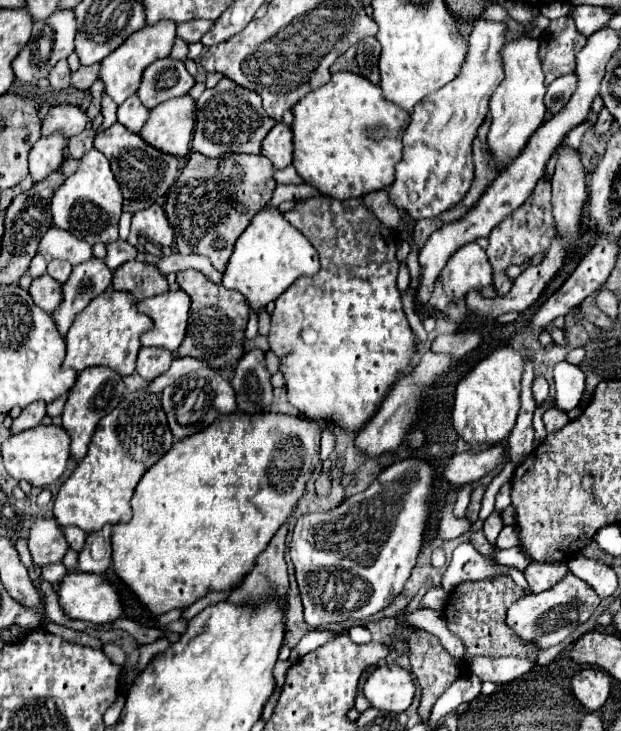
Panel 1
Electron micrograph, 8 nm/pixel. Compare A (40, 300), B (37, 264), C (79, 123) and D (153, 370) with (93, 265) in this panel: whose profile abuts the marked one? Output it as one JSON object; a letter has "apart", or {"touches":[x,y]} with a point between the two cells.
{"A":{"touches":[60,301]},"B":"apart","C":"apart","D":"apart"}

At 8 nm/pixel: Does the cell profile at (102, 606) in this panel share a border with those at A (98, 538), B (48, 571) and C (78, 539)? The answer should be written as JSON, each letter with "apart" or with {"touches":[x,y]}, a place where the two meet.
{"A":{"touches":[85,572]},"B":{"touches":[61,579]},"C":"apart"}

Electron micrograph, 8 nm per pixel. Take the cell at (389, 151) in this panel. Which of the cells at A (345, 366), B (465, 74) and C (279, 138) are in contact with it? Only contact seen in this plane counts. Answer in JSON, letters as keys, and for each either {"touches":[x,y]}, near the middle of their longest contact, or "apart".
{"A":{"touches":[340,199]},"B":{"touches":[402,150]},"C":{"touches":[292,144]}}

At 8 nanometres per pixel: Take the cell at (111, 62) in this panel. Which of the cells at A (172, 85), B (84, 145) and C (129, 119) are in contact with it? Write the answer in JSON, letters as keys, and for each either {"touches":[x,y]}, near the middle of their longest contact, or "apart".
{"A":{"touches":[145,69]},"B":"apart","C":{"touches":[127,98]}}

